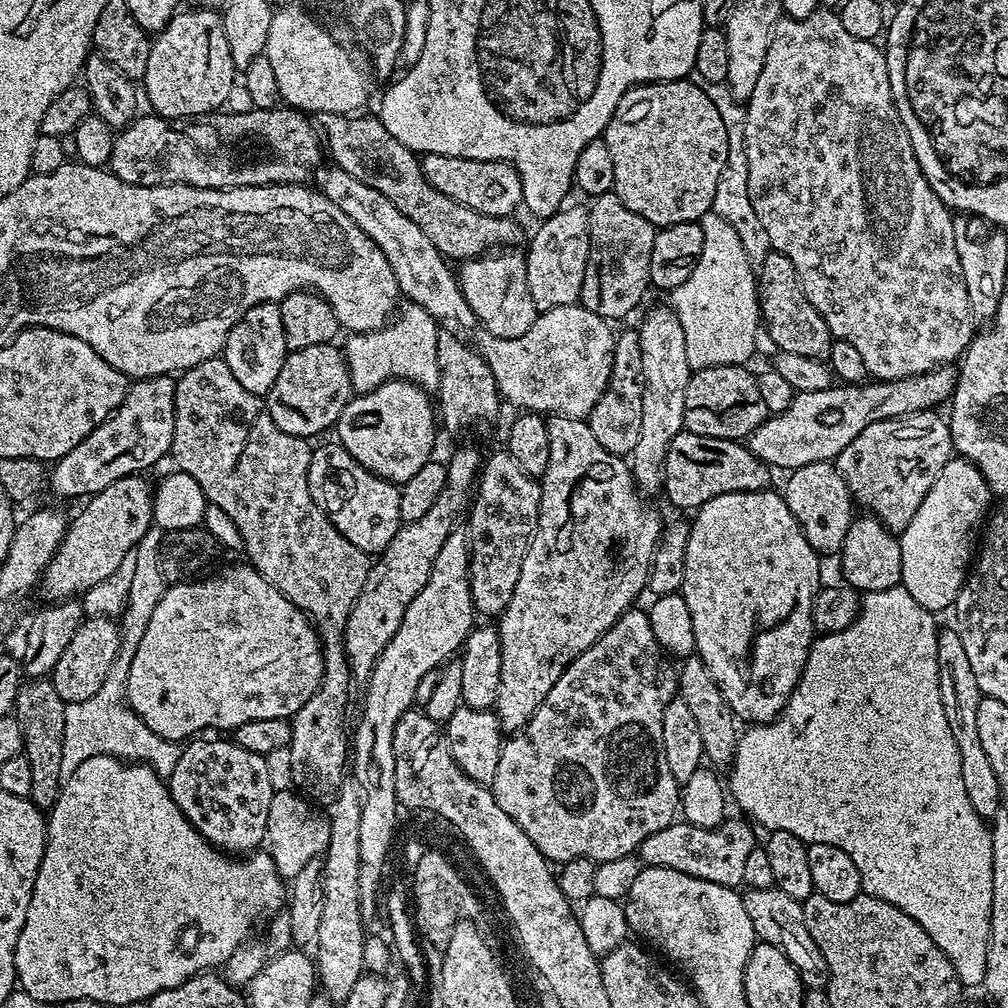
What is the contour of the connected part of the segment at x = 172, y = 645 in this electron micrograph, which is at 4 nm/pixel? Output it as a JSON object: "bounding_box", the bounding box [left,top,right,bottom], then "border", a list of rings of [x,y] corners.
{"bounding_box":[126,568,324,741],"border":[[[255,568],[245,569],[221,580],[213,574],[195,582],[173,583],[165,587],[158,606],[154,606],[150,626],[146,626],[146,634],[127,668],[126,703],[163,740],[187,741],[203,733],[200,731],[207,724],[235,730],[255,720],[288,720],[302,710],[311,693],[319,690],[324,654],[313,621],[269,586]]]}

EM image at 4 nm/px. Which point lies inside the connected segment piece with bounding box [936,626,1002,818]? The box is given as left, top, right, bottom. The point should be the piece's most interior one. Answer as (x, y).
(960, 694)

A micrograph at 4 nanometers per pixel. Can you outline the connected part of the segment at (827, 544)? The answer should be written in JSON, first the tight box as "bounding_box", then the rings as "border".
{"bounding_box":[782,460,854,554],"border":[[[819,460],[795,469],[789,476],[792,477],[785,482],[784,488],[782,487],[782,495],[790,514],[794,514],[806,542],[810,542],[817,554],[839,553],[844,545],[846,530],[854,519],[854,501],[839,472],[831,463]]]}

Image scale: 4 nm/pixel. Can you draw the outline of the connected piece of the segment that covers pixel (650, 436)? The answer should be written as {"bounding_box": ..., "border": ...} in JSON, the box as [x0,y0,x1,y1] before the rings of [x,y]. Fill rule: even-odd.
{"bounding_box":[630,307,693,493],"border":[[[671,307],[652,308],[638,327],[642,352],[642,426],[638,430],[638,442],[630,453],[630,473],[641,493],[657,492],[662,488],[662,473],[666,450],[679,432],[685,431],[684,407],[686,386],[693,369],[688,367],[686,346],[682,328]]]}

